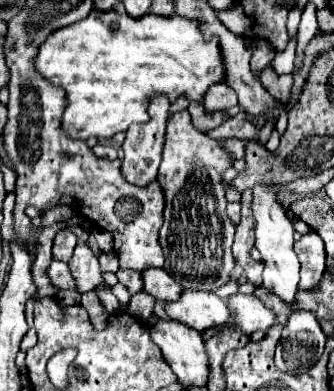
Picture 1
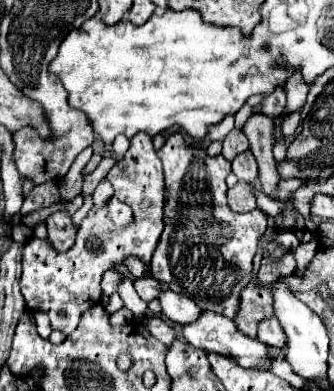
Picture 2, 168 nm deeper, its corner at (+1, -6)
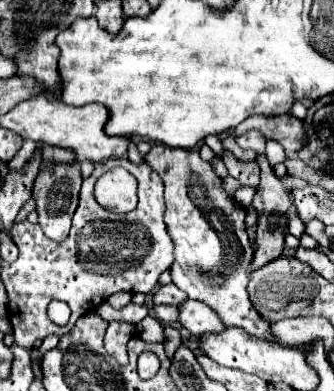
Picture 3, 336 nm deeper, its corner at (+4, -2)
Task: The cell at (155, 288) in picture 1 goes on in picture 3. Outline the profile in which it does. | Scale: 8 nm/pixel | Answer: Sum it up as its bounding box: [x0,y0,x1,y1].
[178,299,224,335]

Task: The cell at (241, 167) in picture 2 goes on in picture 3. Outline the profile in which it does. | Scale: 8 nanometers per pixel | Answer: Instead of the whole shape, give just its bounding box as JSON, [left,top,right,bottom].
[234,187,256,211]

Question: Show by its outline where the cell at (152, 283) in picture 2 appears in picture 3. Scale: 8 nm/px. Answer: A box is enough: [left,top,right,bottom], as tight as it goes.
[154,283,186,305]

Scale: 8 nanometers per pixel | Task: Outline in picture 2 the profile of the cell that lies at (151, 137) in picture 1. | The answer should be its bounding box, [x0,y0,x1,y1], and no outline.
[19,133,165,335]

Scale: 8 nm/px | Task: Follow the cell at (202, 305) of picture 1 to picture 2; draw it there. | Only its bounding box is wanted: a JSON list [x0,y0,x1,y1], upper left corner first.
[183,311,287,371]

